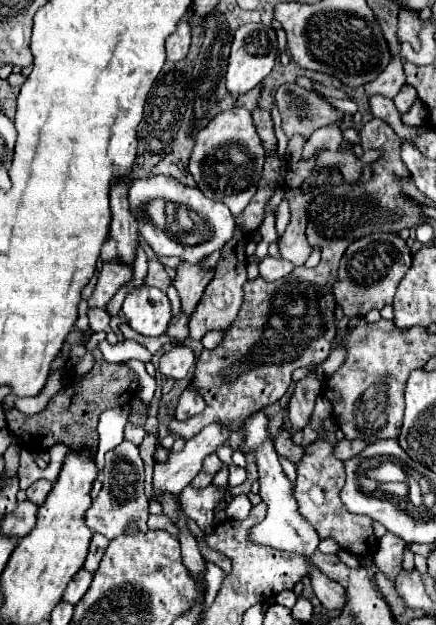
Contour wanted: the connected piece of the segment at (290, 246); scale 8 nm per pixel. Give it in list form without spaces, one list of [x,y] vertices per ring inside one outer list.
[[[287,190],[287,198],[291,204],[291,222],[283,236],[279,238],[279,254],[281,258],[293,262],[295,266],[305,264],[305,260],[311,254],[311,246],[307,244],[305,236],[305,226],[307,226],[307,212],[305,206],[309,204],[309,198],[313,194],[297,194],[297,190]]]

